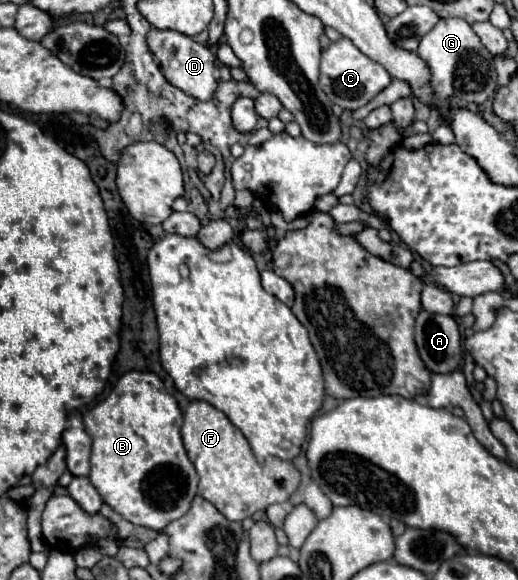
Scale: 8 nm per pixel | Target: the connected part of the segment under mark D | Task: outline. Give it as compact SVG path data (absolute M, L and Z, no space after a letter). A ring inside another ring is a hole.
M156 28L150 30L146 40L152 54L160 58L160 68L172 86L180 88L182 92L198 100L208 100L212 98L212 94L216 94L216 86L218 86L216 56L206 44L200 44L194 38L188 38L186 34L174 30L156 30Z

